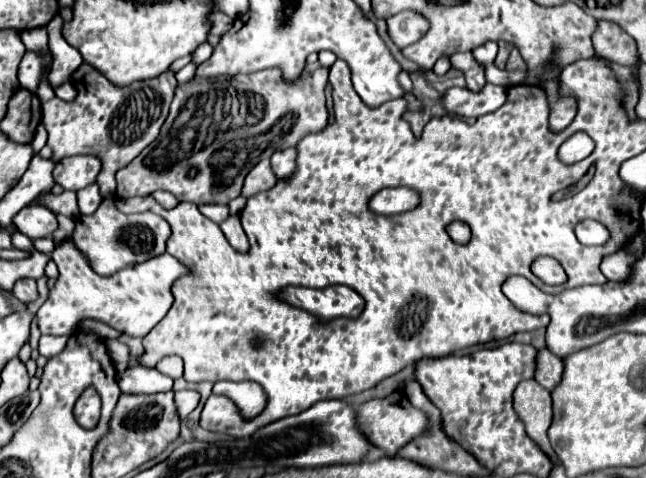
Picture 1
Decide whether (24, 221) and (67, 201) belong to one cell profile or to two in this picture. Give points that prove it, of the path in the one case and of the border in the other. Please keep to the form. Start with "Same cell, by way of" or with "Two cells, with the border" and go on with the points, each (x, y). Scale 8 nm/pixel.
Two cells, with the border (30, 205), (37, 206), (39, 204), (42, 204), (44, 206), (50, 206), (53, 209)

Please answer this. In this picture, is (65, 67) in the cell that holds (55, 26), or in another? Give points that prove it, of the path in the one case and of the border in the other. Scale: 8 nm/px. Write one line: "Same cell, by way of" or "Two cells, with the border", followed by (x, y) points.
Same cell, by way of (58, 47)

